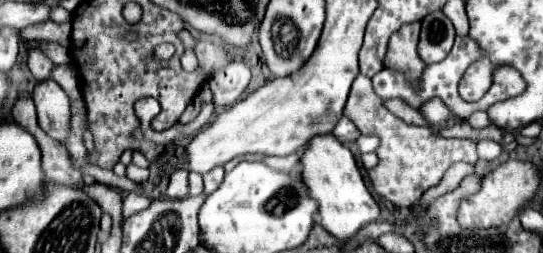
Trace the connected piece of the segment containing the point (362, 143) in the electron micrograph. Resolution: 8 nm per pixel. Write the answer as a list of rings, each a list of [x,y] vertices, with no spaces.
[[[361,136],[357,140],[357,146],[361,152],[375,152],[375,148],[379,148],[379,138],[377,136]]]

